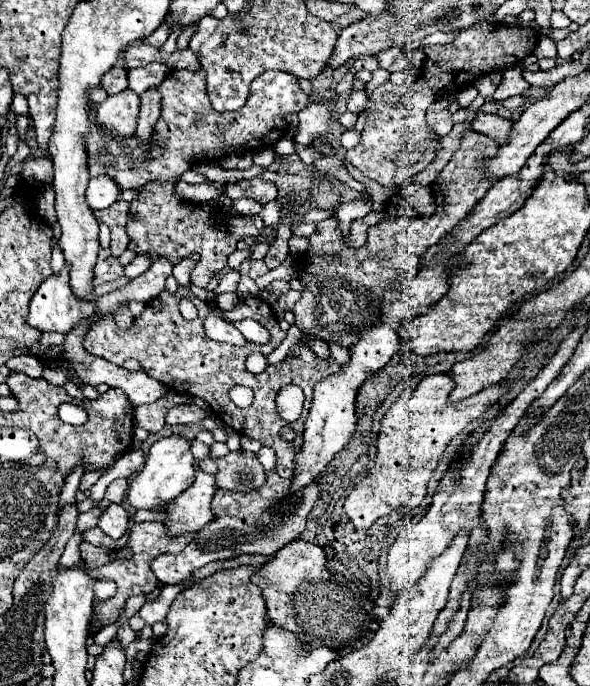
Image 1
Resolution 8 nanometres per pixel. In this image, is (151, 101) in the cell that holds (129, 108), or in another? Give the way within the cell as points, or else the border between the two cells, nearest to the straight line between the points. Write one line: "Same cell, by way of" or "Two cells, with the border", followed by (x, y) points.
Two cells, with the border (135, 135), (140, 106), (139, 95)

